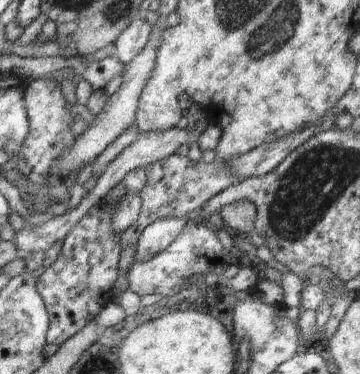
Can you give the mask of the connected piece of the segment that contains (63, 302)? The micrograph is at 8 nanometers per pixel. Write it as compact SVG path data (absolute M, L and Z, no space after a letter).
M106 199L98 206L89 209L86 216L72 228L72 231L63 239L62 248L56 261L36 279L35 288L41 295L46 311L49 315L49 328L46 341L48 345L61 346L74 334L82 331L113 300L114 282L118 279L118 261L124 247L119 242L119 235L111 228L111 211L115 207L108 205Z

